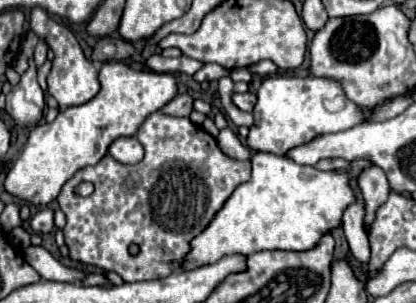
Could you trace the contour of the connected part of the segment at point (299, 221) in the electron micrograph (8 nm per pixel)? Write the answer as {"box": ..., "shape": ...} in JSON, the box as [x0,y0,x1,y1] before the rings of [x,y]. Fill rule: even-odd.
{"box":[179,152,371,270],"shape":[[[257,152],[251,158],[253,162],[253,176],[249,182],[241,184],[235,188],[235,192],[225,200],[221,210],[213,216],[209,226],[191,240],[189,252],[185,254],[179,270],[193,270],[205,264],[215,264],[223,256],[233,256],[241,254],[247,256],[249,252],[259,252],[259,250],[309,250],[313,248],[323,232],[331,232],[335,226],[341,224],[341,214],[343,210],[355,202],[355,196],[349,188],[349,178],[357,178],[359,172],[371,162],[367,160],[355,160],[351,162],[351,168],[347,172],[321,172],[313,166],[301,166],[289,160],[287,156],[277,156],[269,152]]]}

